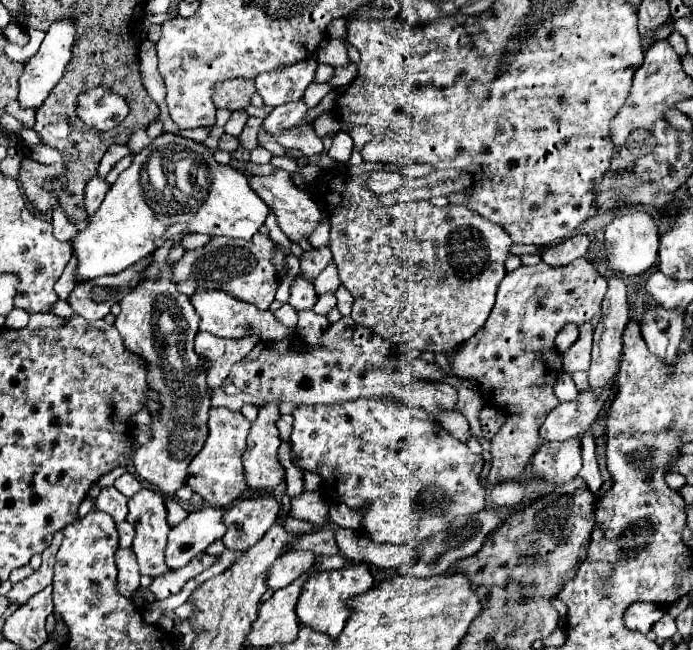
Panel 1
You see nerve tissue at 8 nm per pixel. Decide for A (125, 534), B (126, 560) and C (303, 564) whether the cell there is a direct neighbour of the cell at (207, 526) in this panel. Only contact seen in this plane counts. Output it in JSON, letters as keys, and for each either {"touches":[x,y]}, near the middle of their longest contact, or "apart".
{"A":"apart","B":"apart","C":"apart"}

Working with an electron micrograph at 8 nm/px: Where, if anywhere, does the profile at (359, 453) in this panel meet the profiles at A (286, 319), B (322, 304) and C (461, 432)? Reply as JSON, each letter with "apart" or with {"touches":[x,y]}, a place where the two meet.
{"A":"apart","B":"apart","C":{"touches":[448,431]}}

